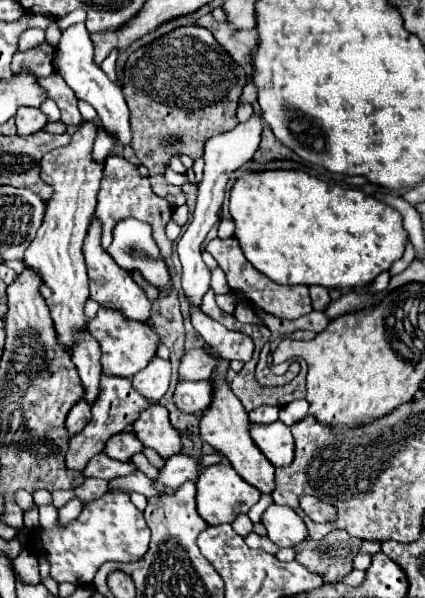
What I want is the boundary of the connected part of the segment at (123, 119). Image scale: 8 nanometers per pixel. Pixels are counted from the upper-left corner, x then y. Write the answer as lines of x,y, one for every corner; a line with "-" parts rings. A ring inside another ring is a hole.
84,23
70,25
68,29
62,31
62,39
60,39
60,43
56,47
56,55
54,55
54,69
56,69
56,73
60,73
60,77
66,81
66,85
74,91
76,99
86,101
96,109
96,113
100,117
100,125
108,133
112,133
122,145
132,143
130,115
128,115
128,105
126,105
124,95
122,95
122,87
112,83
104,75
104,71
94,63
92,39
90,39
90,33
86,31

